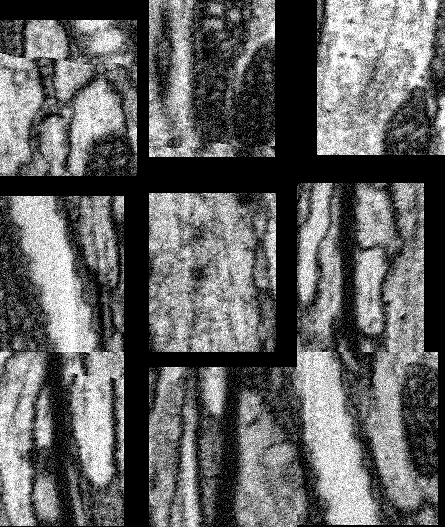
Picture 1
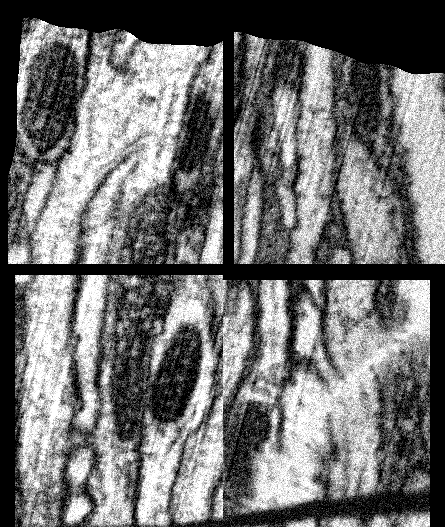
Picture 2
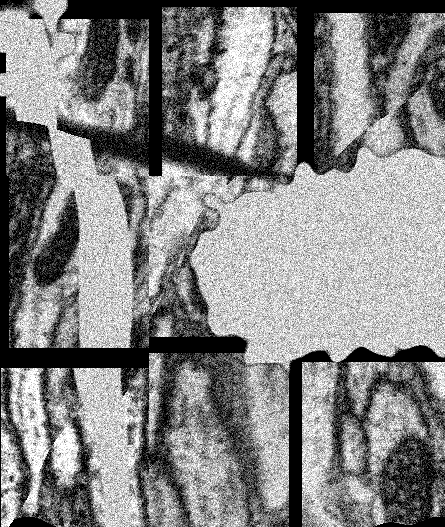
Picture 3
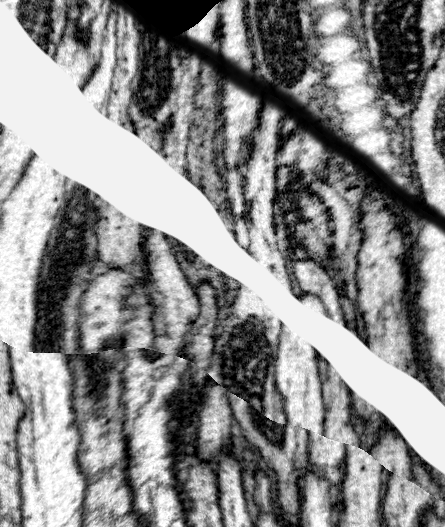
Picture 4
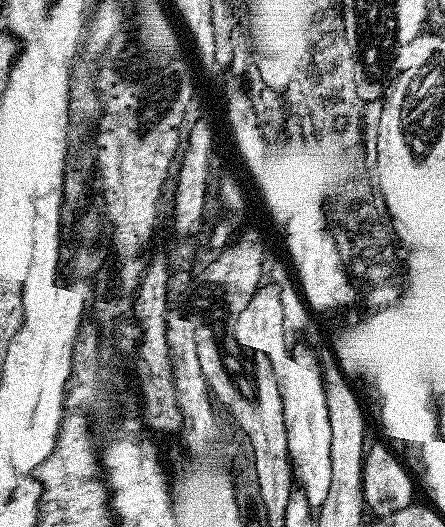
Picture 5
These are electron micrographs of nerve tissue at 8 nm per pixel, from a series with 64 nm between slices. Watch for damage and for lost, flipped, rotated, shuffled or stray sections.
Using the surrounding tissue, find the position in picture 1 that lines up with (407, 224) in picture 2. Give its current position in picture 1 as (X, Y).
(302, 467)

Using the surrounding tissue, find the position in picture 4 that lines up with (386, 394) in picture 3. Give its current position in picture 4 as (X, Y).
(430, 507)

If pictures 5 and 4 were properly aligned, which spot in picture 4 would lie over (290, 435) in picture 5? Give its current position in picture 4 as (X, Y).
(309, 471)

